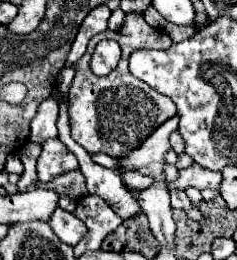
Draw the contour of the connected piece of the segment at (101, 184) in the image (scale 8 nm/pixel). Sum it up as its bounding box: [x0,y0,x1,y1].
[57,97,141,219]

